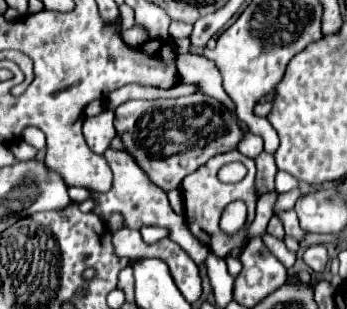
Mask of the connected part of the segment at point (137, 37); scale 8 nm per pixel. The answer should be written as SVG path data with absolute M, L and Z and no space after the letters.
M135 26L135 28L127 30L127 32L123 32L123 40L127 40L127 44L131 44L131 46L141 46L147 38L149 38L147 30L141 28L141 26Z

